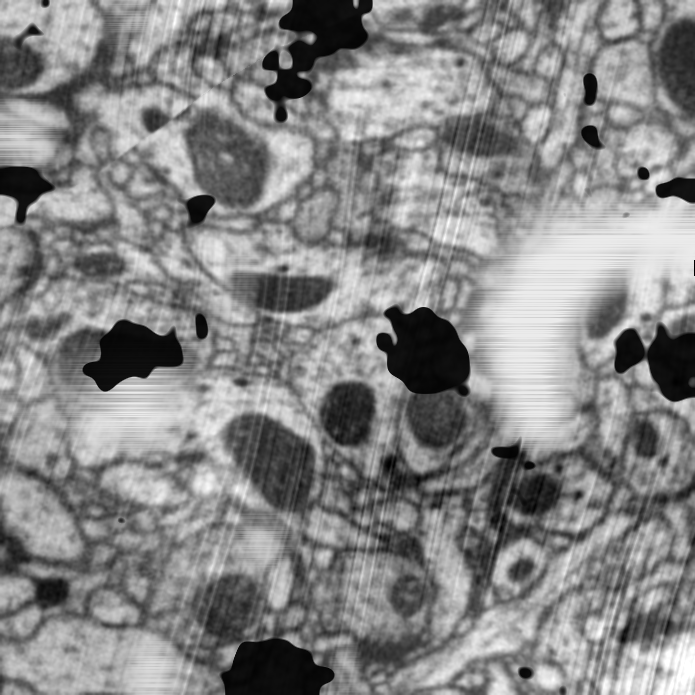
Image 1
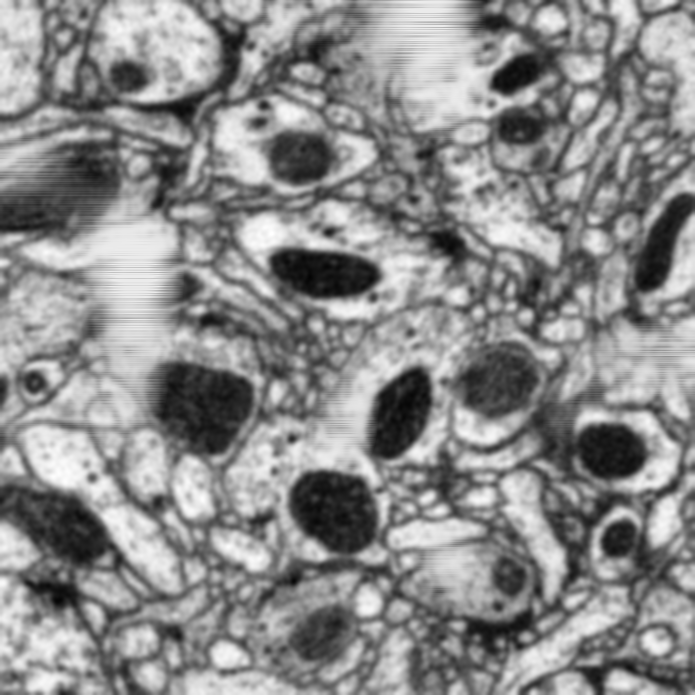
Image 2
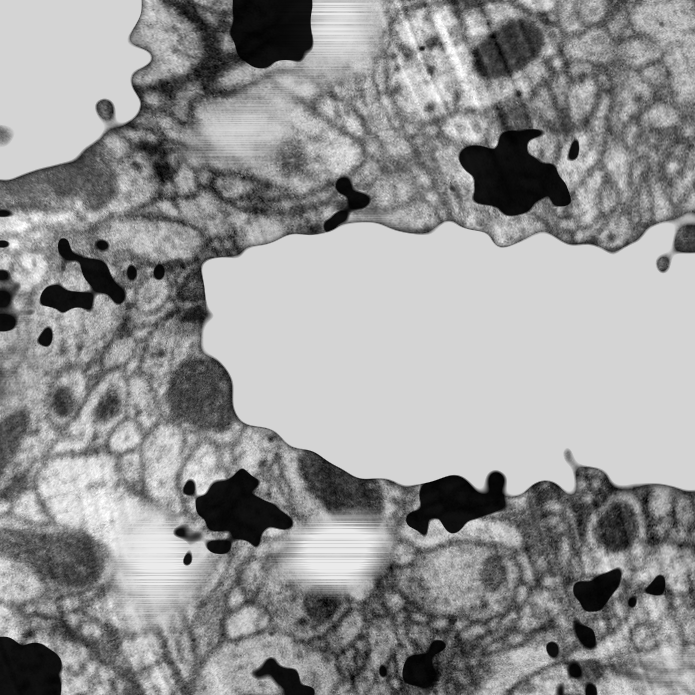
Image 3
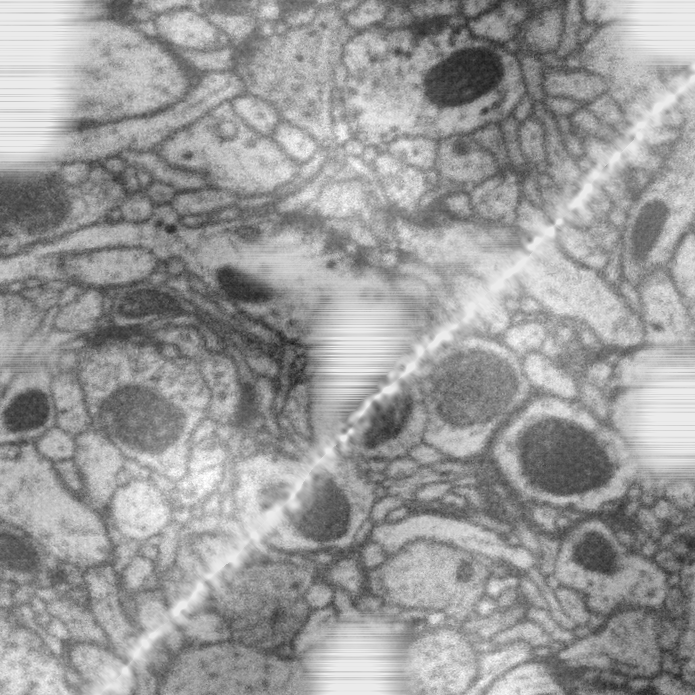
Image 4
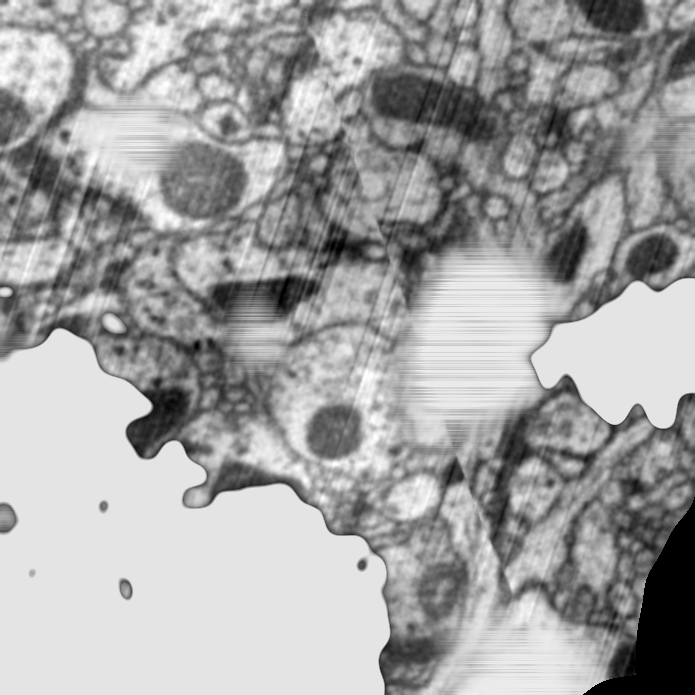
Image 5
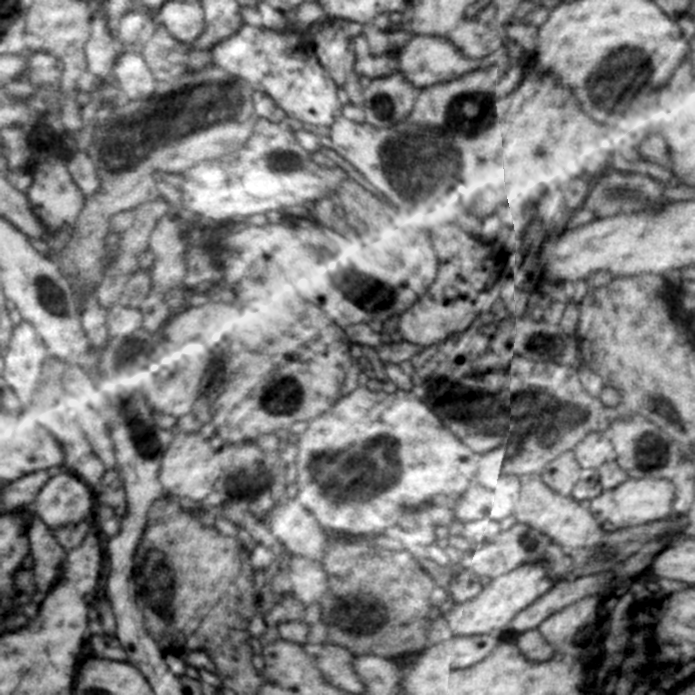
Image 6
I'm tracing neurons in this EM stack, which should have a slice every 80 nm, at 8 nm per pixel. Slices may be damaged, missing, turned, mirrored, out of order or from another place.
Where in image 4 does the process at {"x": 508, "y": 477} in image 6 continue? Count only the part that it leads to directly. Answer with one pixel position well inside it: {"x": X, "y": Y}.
{"x": 140, "y": 509}

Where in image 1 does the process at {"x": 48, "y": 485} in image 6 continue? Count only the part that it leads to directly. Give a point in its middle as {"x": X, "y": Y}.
{"x": 520, "y": 562}

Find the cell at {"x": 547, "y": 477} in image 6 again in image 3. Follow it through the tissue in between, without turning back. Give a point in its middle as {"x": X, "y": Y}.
{"x": 141, "y": 403}

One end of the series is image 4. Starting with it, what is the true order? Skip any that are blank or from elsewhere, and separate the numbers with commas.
4, 3, 2, 1, 5, 6

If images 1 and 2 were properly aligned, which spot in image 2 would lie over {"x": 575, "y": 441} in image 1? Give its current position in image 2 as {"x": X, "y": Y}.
{"x": 640, "y": 401}

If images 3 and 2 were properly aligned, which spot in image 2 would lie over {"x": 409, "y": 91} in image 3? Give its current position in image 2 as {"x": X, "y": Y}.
{"x": 425, "y": 105}

